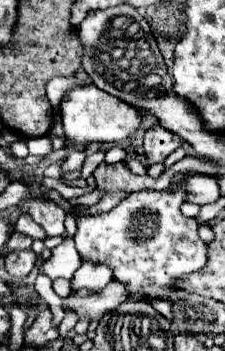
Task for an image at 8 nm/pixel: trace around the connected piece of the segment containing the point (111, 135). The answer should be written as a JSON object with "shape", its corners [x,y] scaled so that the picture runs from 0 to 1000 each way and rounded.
{"shape":[[[418,242],[338,248],[338,254],[302,259],[267,293],[267,328],[276,328],[284,379],[293,379],[293,419],[382,413],[409,402],[533,407],[533,402],[587,390],[631,350],[613,305],[542,293],[533,282],[507,282],[498,271],[471,271],[462,259],[444,259]]]}

